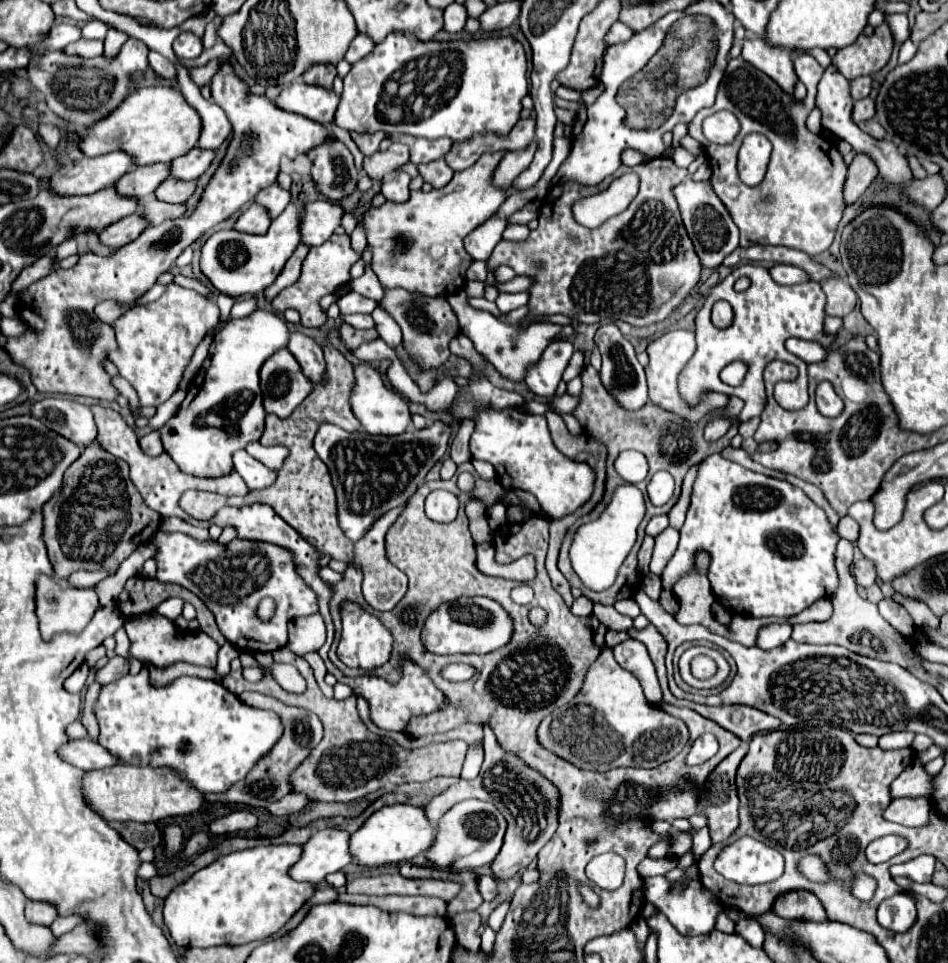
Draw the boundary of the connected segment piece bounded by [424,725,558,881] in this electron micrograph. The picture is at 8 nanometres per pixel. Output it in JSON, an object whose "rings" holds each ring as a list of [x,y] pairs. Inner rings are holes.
{"rings":[[[484,725],[484,749],[486,749],[486,759],[480,769],[480,775],[474,781],[460,781],[450,785],[444,793],[434,797],[424,809],[430,823],[436,823],[454,803],[462,799],[476,797],[476,799],[492,801],[508,821],[508,833],[504,837],[504,845],[494,861],[494,879],[504,881],[514,877],[518,871],[526,869],[536,859],[538,851],[554,835],[558,825],[558,789],[540,773],[526,767],[514,753],[506,753],[496,743],[496,735],[488,725]]]}

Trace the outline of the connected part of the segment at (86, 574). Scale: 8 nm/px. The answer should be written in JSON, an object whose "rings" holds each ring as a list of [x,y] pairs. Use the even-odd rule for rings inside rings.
{"rings":[[[98,569],[94,573],[90,571],[76,571],[68,577],[68,585],[74,585],[78,589],[88,589],[88,587],[94,587],[98,581],[102,581],[104,577],[108,577],[108,573],[104,569]]]}

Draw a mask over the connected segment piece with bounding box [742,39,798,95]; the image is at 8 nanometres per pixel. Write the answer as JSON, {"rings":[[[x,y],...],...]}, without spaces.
{"rings":[[[746,39],[742,49],[742,59],[766,73],[772,81],[776,81],[786,93],[794,93],[794,85],[798,81],[794,73],[794,63],[790,53],[782,47],[770,47],[764,39]]]}

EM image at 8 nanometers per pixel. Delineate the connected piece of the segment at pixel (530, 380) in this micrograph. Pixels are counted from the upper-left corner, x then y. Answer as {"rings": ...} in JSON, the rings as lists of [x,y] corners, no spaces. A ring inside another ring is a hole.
{"rings":[[[568,339],[552,341],[546,347],[546,351],[542,353],[542,359],[538,361],[538,365],[528,369],[526,385],[530,387],[530,391],[538,397],[550,399],[556,393],[556,387],[562,379],[562,373],[568,365],[572,353],[574,353],[574,347]]]}

